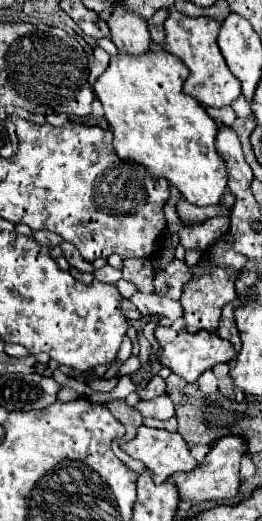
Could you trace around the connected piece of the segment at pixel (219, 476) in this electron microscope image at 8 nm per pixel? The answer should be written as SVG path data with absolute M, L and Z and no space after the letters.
M236 435L220 437L212 445L204 463L196 465L194 471L170 475L170 481L178 487L180 501L190 503L190 505L200 505L204 501L218 501L218 499L236 497L238 487L240 487L240 459L244 453L246 453L246 443L242 441L242 437L236 437Z

